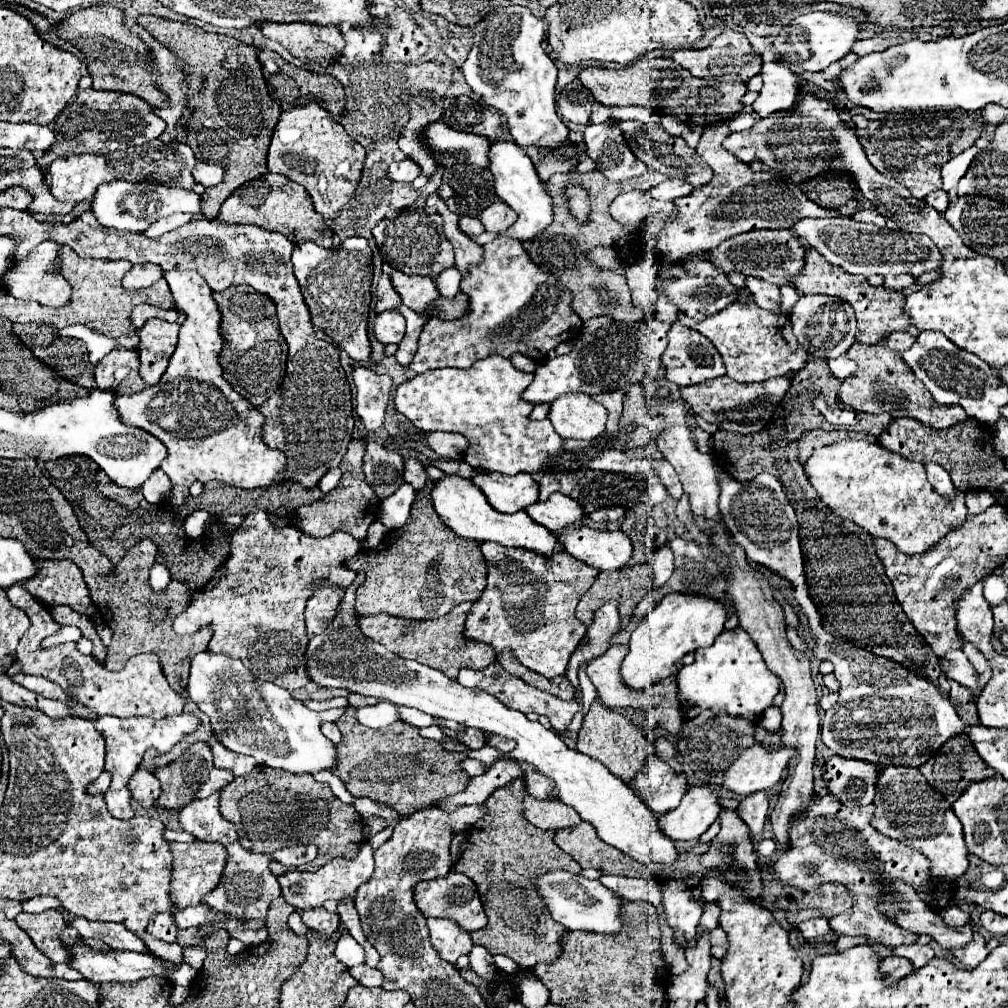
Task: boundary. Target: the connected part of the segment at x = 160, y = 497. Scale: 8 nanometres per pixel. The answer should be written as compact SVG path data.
M160 468L146 480L142 486L142 494L150 504L161 504L172 489L170 478Z

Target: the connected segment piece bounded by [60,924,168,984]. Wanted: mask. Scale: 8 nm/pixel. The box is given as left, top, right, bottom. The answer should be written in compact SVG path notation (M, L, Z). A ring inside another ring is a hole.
M68 924L62 930L60 938L66 944L68 952L72 954L68 964L74 970L78 970L84 976L84 980L90 980L94 984L102 984L102 982L134 982L134 980L148 978L148 976L168 978L168 972L162 968L162 960L156 958L156 956L152 956L152 954L138 954L138 952L128 952L128 950L108 950L108 952L94 950L94 948L86 946L84 940L82 940L82 936L74 928L70 928Z

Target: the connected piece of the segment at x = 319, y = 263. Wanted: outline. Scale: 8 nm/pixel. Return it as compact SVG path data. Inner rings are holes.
M352 236L346 238L336 248L322 248L314 242L304 242L294 246L292 254L294 264L294 276L300 284L304 302L312 316L312 326L322 330L330 340L334 336L334 342L348 350L350 356L366 364L370 360L370 344L368 338L368 308L370 308L370 284L372 284L372 252L366 238ZM352 340L364 342L356 344Z

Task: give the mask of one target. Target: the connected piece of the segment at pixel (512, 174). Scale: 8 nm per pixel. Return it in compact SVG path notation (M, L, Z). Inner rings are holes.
M494 140L490 144L488 160L490 160L490 172L494 176L494 190L498 198L510 208L514 208L514 212L518 214L518 220L510 230L506 230L506 236L516 238L520 242L532 240L538 232L542 232L552 222L552 202L534 170L532 160L528 158L522 146L516 146L510 140Z

